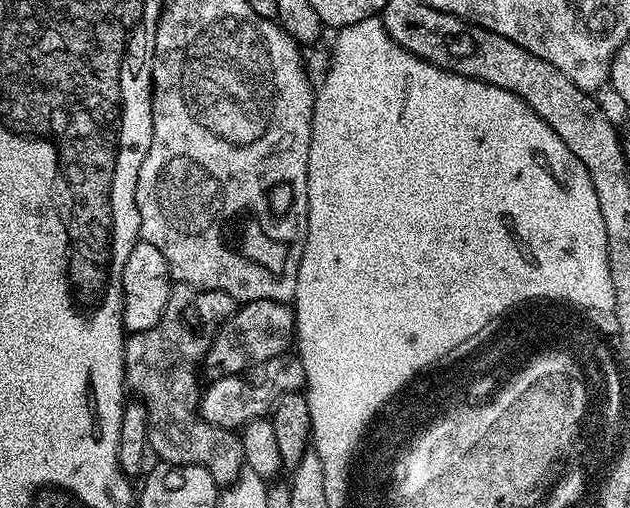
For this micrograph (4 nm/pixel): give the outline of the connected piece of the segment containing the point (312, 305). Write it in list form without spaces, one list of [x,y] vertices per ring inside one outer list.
[[[373,16],[366,20],[358,20],[358,24],[339,27],[335,31],[336,39],[332,42],[332,59],[328,62],[328,71],[324,74],[324,83],[318,86],[312,103],[312,139],[308,149],[308,231],[304,241],[302,260],[298,264],[298,280],[296,281],[296,297],[294,299],[294,313],[296,315],[296,332],[294,335],[294,350],[298,355],[304,369],[304,384],[306,397],[312,407],[312,438],[316,455],[324,465],[324,483],[327,489],[348,490],[350,485],[350,467],[353,465],[354,455],[361,444],[362,428],[372,416],[372,410],[379,406],[380,401],[387,397],[394,384],[402,376],[412,374],[416,365],[426,360],[442,356],[444,350],[449,350],[455,342],[460,342],[460,334],[472,334],[483,325],[484,318],[492,318],[496,310],[501,310],[508,302],[517,302],[518,296],[524,294],[556,294],[558,296],[571,296],[576,302],[590,304],[607,304],[612,302],[614,284],[610,284],[610,268],[608,267],[608,245],[606,244],[606,228],[604,217],[598,208],[598,199],[595,196],[594,185],[582,163],[577,160],[566,144],[555,134],[550,124],[543,122],[517,94],[506,88],[498,88],[494,84],[479,82],[466,76],[458,76],[449,70],[438,68],[418,56],[414,56],[406,48],[402,48],[386,32],[383,21]]]

